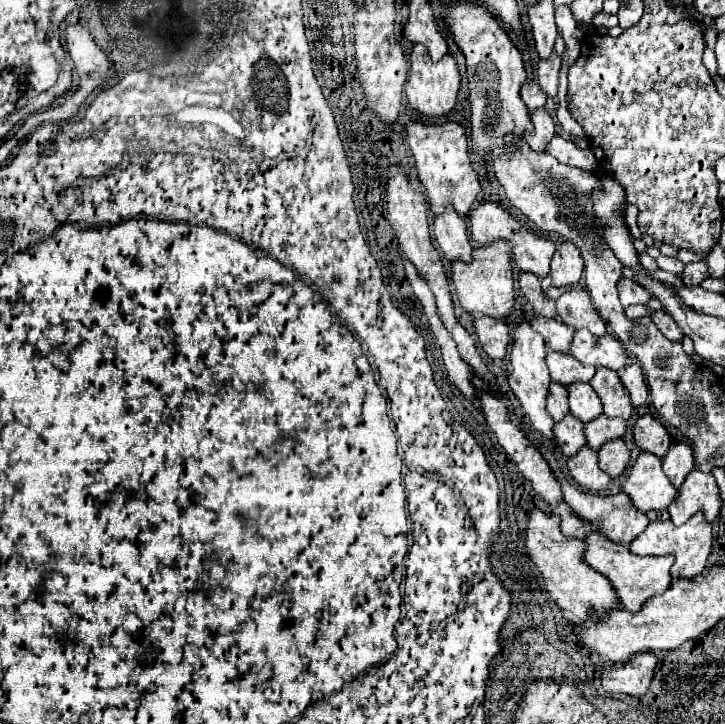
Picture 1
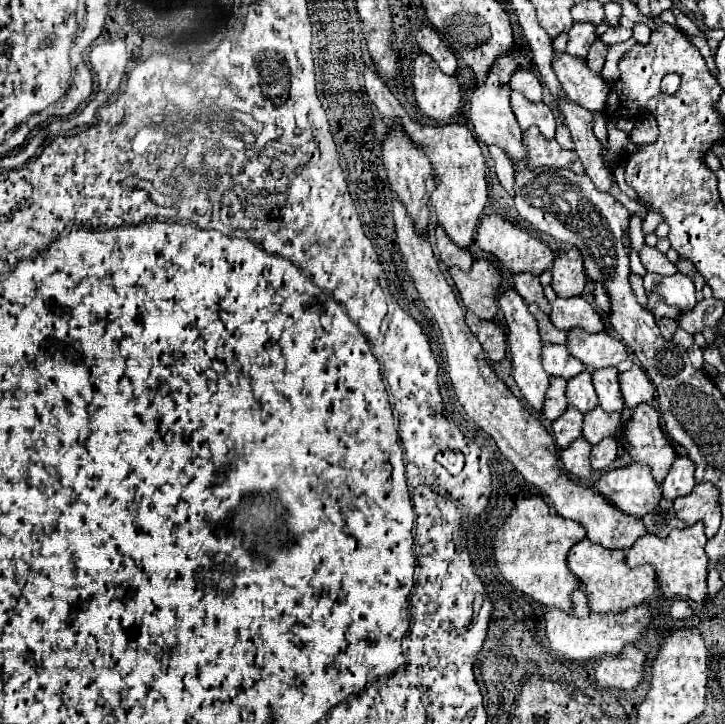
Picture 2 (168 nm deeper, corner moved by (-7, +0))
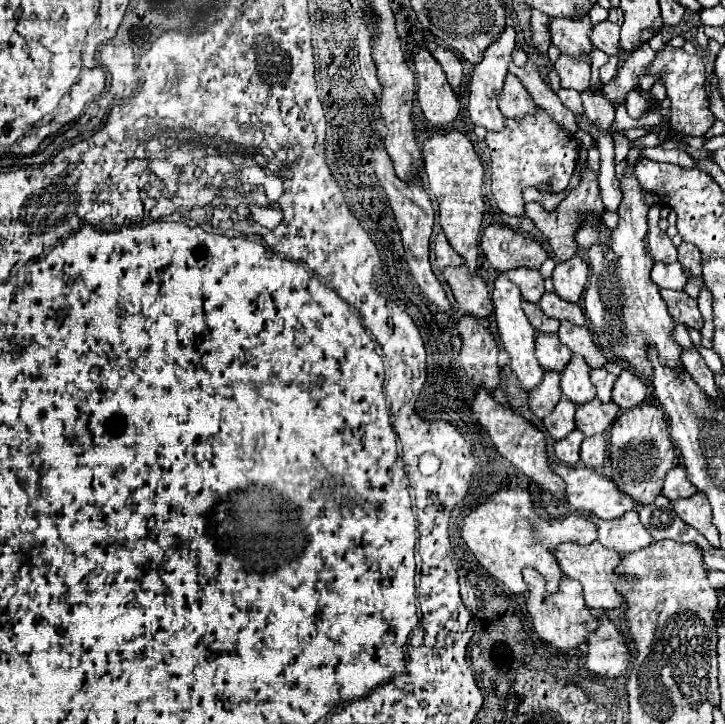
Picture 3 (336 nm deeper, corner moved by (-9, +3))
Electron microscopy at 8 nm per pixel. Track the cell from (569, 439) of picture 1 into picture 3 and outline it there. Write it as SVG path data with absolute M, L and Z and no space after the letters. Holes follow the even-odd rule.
M563 397L555 405L555 409L543 419L543 425L555 441L567 437L575 429L575 403Z

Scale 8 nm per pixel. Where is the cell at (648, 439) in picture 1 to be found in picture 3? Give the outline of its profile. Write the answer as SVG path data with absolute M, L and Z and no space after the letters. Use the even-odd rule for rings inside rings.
M637 405L617 415L611 427L609 461L613 467L611 479L623 495L629 495L639 505L649 505L663 489L667 471L675 465L673 441L663 409L655 405Z

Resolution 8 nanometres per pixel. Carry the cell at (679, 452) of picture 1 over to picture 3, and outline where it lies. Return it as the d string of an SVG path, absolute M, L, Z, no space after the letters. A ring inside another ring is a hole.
M673 467L667 477L665 477L665 485L663 485L663 495L669 501L677 501L677 499L687 499L693 497L697 491L695 487L691 487L691 483L685 477L685 471L681 467Z

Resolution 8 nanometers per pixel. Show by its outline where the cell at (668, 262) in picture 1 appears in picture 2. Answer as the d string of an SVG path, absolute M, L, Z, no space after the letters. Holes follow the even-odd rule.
M645 246L639 258L641 258L643 266L645 266L649 272L665 274L665 276L671 276L671 274L677 272L675 264L671 264L671 262L667 260L667 256L661 254L657 248L649 248L649 246Z

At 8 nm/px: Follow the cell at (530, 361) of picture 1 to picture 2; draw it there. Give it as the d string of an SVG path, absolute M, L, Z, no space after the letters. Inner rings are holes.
M515 290L503 292L499 296L499 306L503 310L505 324L507 324L507 342L509 342L509 352L511 352L511 360L513 360L513 378L515 378L523 398L527 400L527 404L533 410L541 412L551 376L545 372L545 368L541 364L543 342L541 342L541 334L539 334L539 328L537 328L537 320L533 318L533 314L529 314L527 304L523 302L523 298Z

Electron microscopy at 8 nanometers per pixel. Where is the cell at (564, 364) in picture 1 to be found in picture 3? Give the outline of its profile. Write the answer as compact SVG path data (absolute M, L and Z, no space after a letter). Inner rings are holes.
M539 333L535 339L535 355L541 363L541 367L553 369L553 371L563 371L563 367L569 363L571 359L571 351L559 343L557 335L549 335L549 333Z

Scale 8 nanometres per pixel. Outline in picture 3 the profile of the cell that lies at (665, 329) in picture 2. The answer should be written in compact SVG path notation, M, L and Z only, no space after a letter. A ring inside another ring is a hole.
M675 323L675 329L673 329L673 339L676 343L679 343L682 347L690 348L693 346L693 343L689 337L688 330L681 323Z

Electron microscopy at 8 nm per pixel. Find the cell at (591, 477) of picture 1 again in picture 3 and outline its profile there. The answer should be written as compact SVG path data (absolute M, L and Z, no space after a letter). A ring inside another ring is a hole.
M579 429L569 433L565 439L555 441L555 455L557 455L557 459L561 463L565 463L565 465L577 465L579 463L581 441L583 441L583 433Z

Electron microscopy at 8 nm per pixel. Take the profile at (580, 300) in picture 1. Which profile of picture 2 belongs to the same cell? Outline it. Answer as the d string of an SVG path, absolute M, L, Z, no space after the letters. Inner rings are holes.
M573 296L573 298L557 298L551 302L553 312L551 312L551 322L559 330L573 330L573 328L583 328L587 332L605 332L607 324L603 316L583 298L583 296Z

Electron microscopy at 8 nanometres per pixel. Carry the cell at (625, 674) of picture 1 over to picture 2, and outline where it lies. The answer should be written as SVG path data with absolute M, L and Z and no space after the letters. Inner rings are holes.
M629 646L625 654L619 654L619 658L597 660L595 678L603 688L633 690L643 680L645 662L647 662L647 656L639 648Z

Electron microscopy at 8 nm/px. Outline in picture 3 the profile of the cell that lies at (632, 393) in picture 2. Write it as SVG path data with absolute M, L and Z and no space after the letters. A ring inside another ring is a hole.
M625 369L619 375L619 379L615 381L615 387L611 391L611 399L615 405L619 405L625 411L625 409L641 405L645 399L645 393L647 393L645 383L633 371Z

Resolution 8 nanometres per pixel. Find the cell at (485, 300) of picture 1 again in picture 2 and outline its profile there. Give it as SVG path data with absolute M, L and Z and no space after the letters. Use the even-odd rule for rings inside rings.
M481 258L473 262L469 272L461 272L459 268L451 268L449 272L465 308L479 318L493 320L499 310L497 292L503 280L501 270L491 260Z

